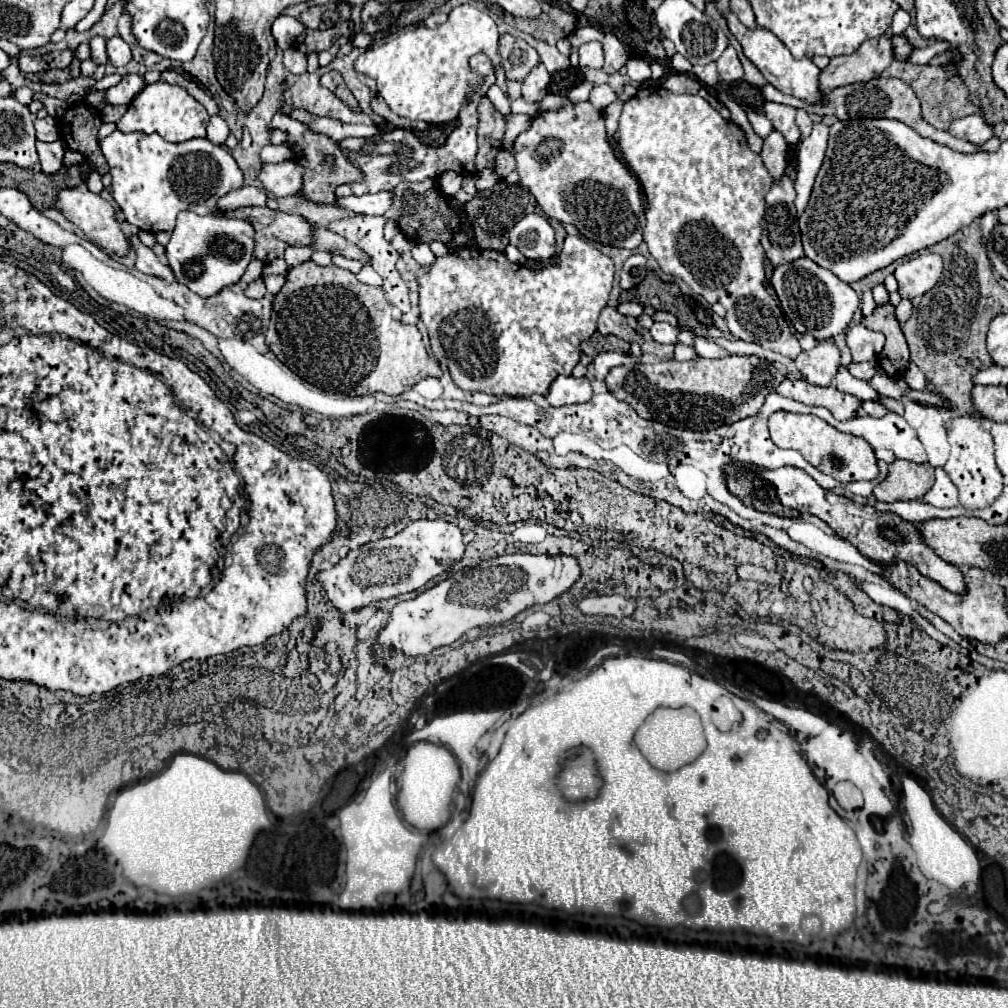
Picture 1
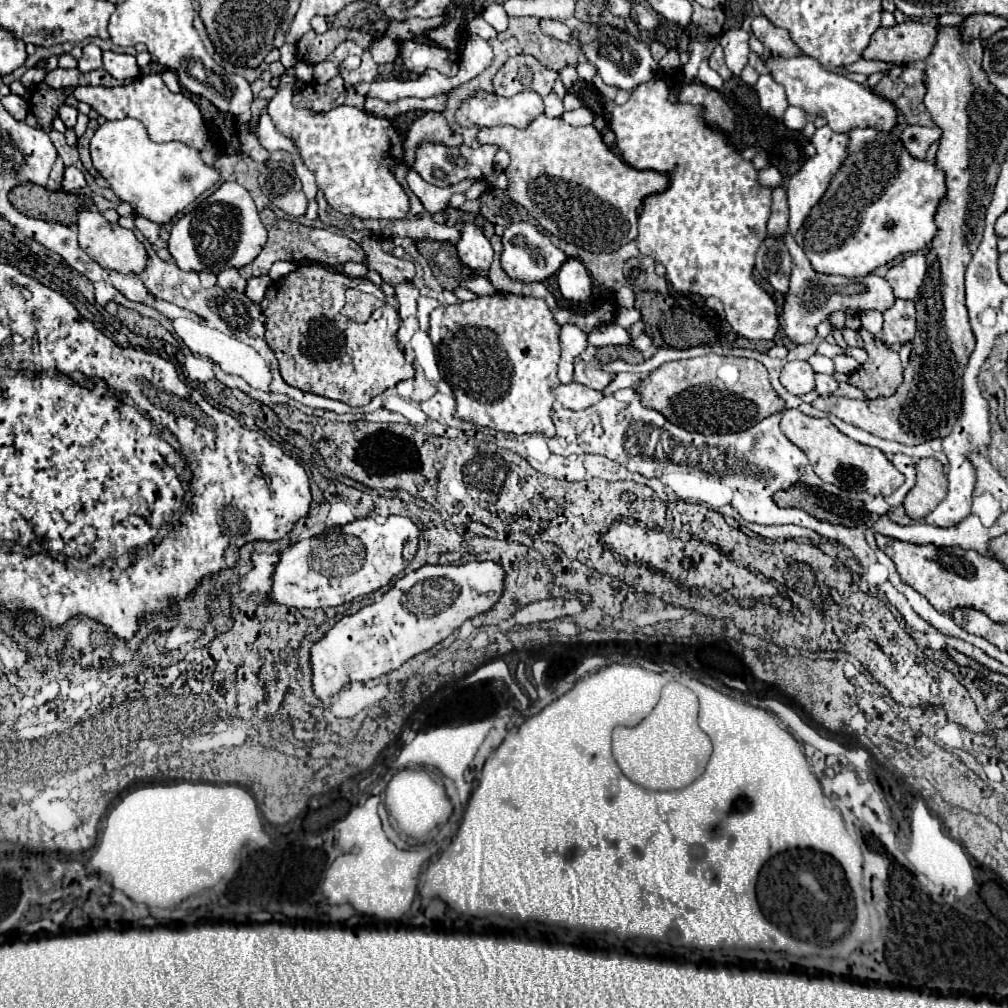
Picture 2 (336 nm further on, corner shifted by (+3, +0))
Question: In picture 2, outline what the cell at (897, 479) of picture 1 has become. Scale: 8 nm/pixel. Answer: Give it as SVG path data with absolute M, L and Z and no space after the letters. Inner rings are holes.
M923 458L917 462L917 484L905 498L907 516L921 520L947 496L947 476L943 464L935 458Z

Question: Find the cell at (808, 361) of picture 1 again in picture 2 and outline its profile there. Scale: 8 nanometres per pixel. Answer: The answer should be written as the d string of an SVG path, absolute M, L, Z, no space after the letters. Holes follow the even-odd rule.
M787 362L779 380L793 396L803 396L815 388L815 372L807 362Z

